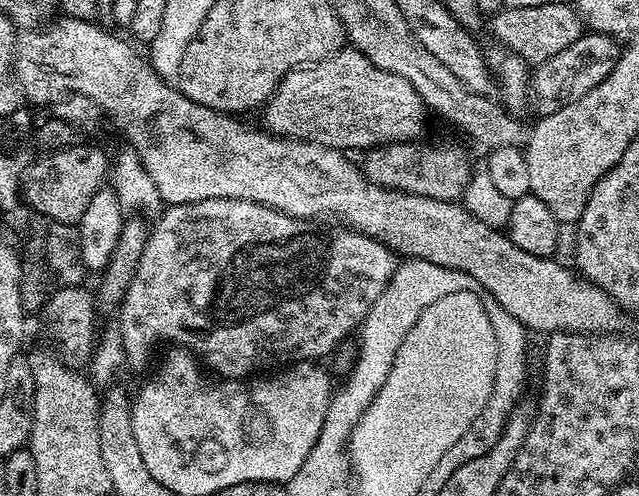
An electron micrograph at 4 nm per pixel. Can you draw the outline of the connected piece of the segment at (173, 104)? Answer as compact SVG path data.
M58 17L51 27L46 27L43 31L23 30L16 44L16 82L23 96L31 104L50 105L55 99L68 94L92 97L92 101L100 104L109 118L110 115L114 118L115 125L130 142L127 143L129 150L134 151L140 157L144 169L148 169L148 177L152 177L156 193L160 193L163 204L195 203L209 199L243 199L271 207L292 216L293 219L318 221L329 217L331 220L341 221L355 231L363 231L399 257L432 261L432 265L440 265L444 269L452 269L472 277L477 283L484 285L488 294L509 315L516 317L516 321L520 321L527 332L617 332L614 330L621 325L623 312L614 302L614 298L604 289L583 279L577 270L557 263L557 258L524 253L524 249L512 242L505 230L497 231L496 228L489 227L484 220L477 219L470 211L465 211L461 202L440 201L380 187L371 183L359 168L357 171L346 160L349 158L343 152L324 145L305 143L299 139L284 139L281 135L271 135L265 129L257 131L256 128L241 123L238 120L241 118L233 114L213 111L184 97L177 86L158 76L145 54L138 55L137 46L110 31L101 31L97 25L99 26L97 22L88 19Z

